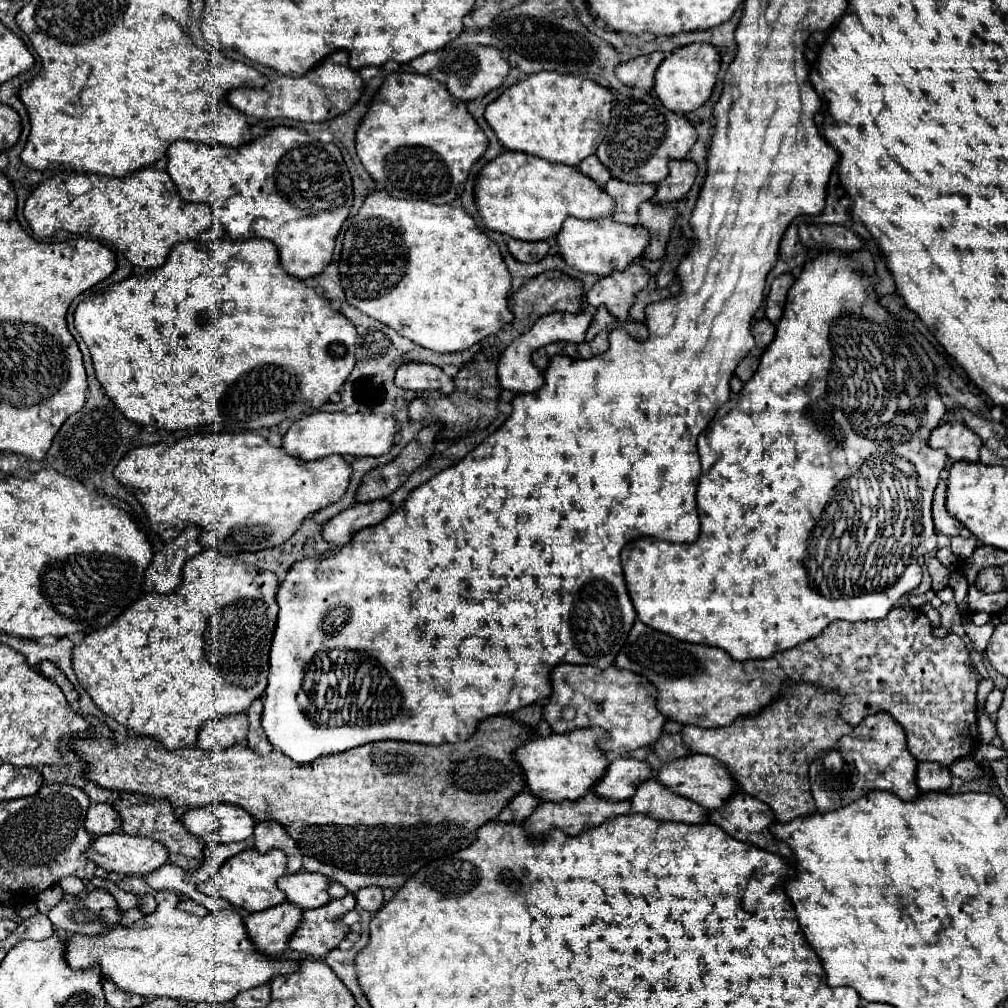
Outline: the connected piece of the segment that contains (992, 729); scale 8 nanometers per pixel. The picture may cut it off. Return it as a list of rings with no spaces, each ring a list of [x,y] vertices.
[[[986,713],[978,719],[978,733],[980,733],[980,743],[992,743],[992,739],[998,735],[996,725],[990,721]]]

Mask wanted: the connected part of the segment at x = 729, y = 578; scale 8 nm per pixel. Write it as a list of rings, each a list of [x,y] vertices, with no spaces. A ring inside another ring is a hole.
[[[822,251],[818,259],[804,267],[794,287],[790,287],[784,315],[776,327],[776,337],[762,353],[758,371],[750,381],[744,383],[742,391],[736,397],[732,397],[716,411],[712,423],[698,437],[698,453],[702,461],[702,477],[696,493],[698,515],[702,523],[700,537],[694,543],[682,545],[658,541],[654,537],[640,537],[632,543],[626,543],[620,553],[630,599],[638,613],[638,619],[648,627],[672,635],[678,641],[720,647],[738,661],[766,659],[774,653],[792,649],[808,639],[818,637],[820,631],[834,621],[882,619],[890,613],[892,607],[896,607],[896,603],[906,593],[912,593],[920,585],[922,569],[918,565],[918,559],[936,549],[936,529],[930,515],[932,495],[938,485],[940,471],[948,463],[948,457],[942,449],[928,447],[928,435],[944,417],[946,407],[936,391],[934,363],[928,359],[926,351],[918,345],[912,333],[898,331],[896,319],[884,307],[880,307],[878,297],[868,295],[870,285],[872,279],[862,277],[858,273],[858,263],[846,259],[844,253]],[[876,459],[904,459],[914,465],[916,475],[900,475],[898,469],[874,469],[872,465]],[[878,539],[882,539],[880,547],[884,549],[884,553],[870,553],[870,547]]]

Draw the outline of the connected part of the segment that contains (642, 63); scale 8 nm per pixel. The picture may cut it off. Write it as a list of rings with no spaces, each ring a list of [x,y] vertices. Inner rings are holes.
[[[664,53],[634,57],[616,67],[616,77],[628,87],[640,87],[644,91],[650,91],[654,85],[654,73],[662,63],[662,59],[664,59]]]

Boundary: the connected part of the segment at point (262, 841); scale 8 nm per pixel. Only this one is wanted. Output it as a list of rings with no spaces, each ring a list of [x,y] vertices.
[[[260,821],[254,827],[254,847],[264,853],[272,847],[278,847],[286,853],[286,873],[298,873],[302,869],[302,853],[298,851],[294,839],[286,833],[286,829],[280,823],[274,821]]]

